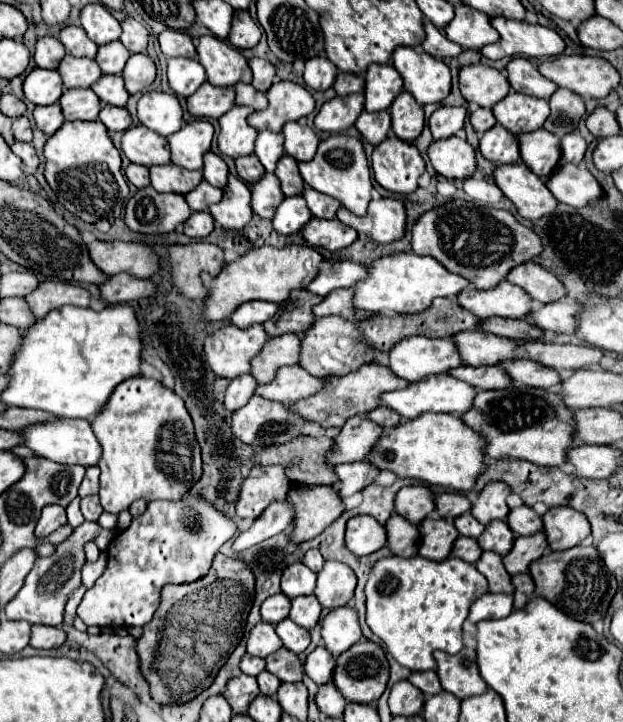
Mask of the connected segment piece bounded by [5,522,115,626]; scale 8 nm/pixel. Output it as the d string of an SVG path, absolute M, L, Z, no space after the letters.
M83 522L73 534L57 546L57 552L49 558L37 558L33 572L25 578L23 588L17 596L5 606L5 614L9 620L25 620L29 624L45 624L45 626L61 626L65 602L69 594L81 584L81 566L85 564L85 542L93 540L101 546L107 546L109 540L115 536L113 530L103 530L97 522Z

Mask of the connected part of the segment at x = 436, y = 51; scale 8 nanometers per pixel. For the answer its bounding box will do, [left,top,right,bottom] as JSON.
[421,20,463,58]

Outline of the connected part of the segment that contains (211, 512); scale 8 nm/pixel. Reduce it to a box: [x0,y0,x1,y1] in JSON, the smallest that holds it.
[77,494,235,628]

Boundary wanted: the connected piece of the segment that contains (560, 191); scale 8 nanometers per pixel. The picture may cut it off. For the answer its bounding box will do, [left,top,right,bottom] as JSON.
[547,162,603,208]

